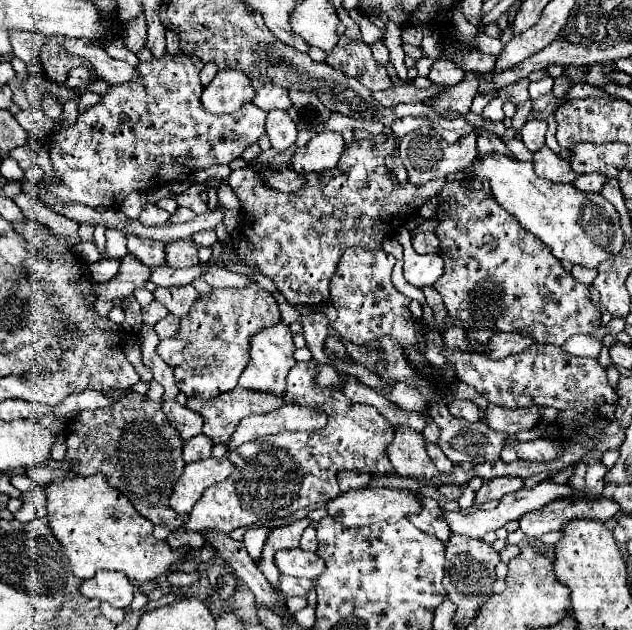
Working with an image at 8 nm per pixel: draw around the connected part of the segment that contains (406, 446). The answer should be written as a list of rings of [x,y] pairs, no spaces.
[[[399,426],[395,430],[395,440],[387,448],[387,456],[399,476],[423,480],[439,476],[439,470],[425,450],[423,434],[411,430],[409,426]]]

